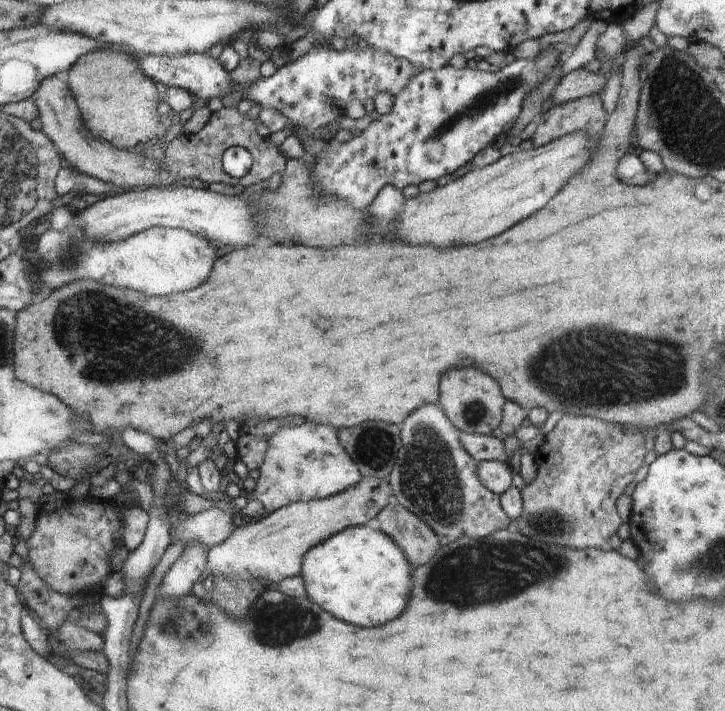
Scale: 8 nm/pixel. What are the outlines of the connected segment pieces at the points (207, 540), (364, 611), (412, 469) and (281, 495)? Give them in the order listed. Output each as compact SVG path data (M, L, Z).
M230 506L227 509L212 507L193 517L172 515L175 531L171 538L175 541L204 543L207 548L219 545L227 539L238 527L234 523L234 515L239 510Z
M354 525L313 546L300 575L309 599L332 616L356 626L382 626L404 610L410 596L410 570L413 566L393 538L381 530Z
M422 406L414 416L408 416L399 426L401 447L388 482L393 488L394 500L421 518L435 533L450 540L461 536L484 538L505 528L513 527L513 521L501 507L501 497L487 489L477 476L477 461L462 444L461 431L444 413L442 406Z
M304 422L300 426L282 428L270 437L253 492L268 514L296 501L306 502L337 495L361 482L358 466L350 460L336 434L330 424Z

